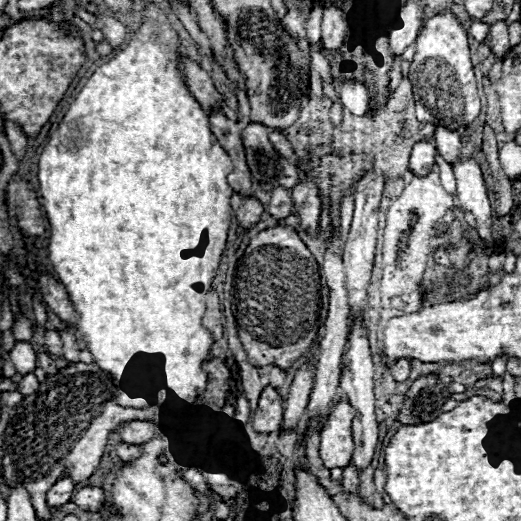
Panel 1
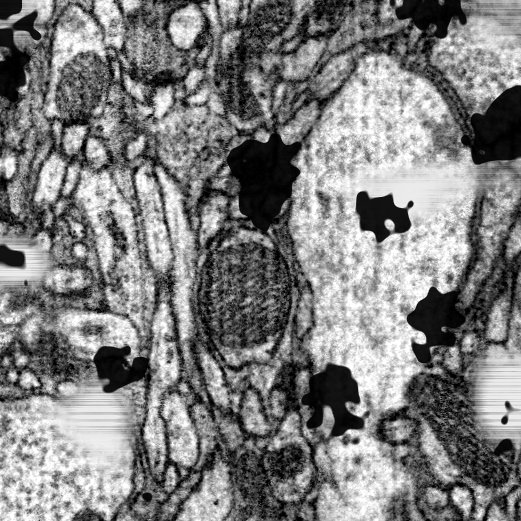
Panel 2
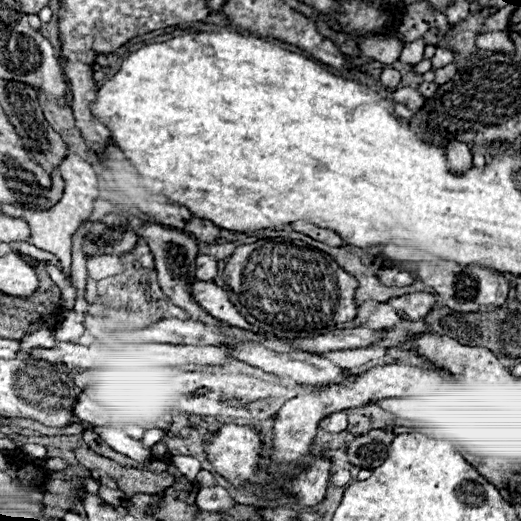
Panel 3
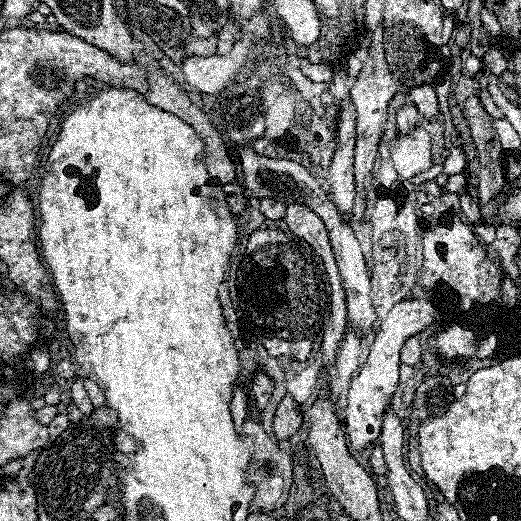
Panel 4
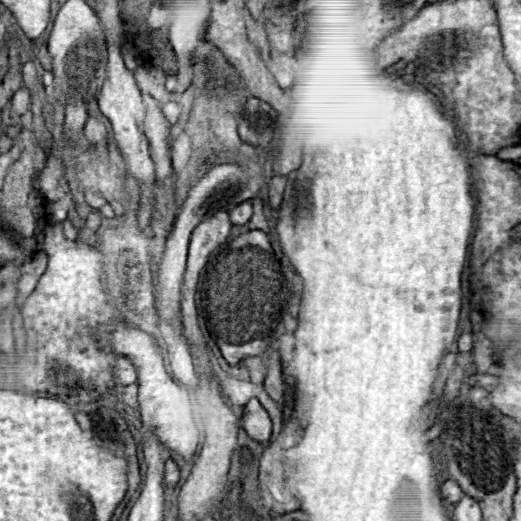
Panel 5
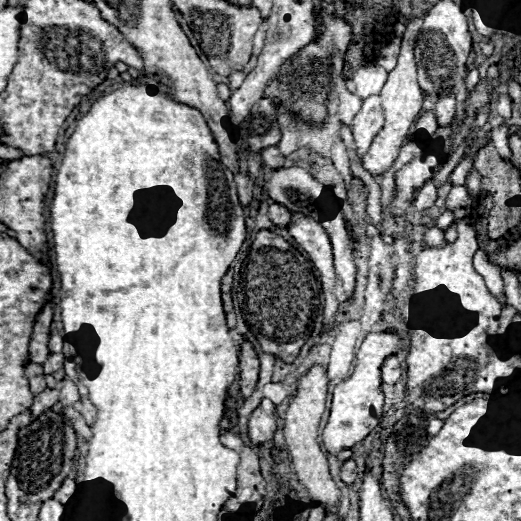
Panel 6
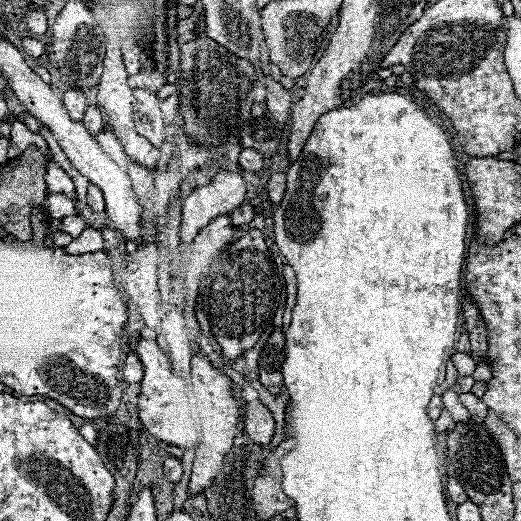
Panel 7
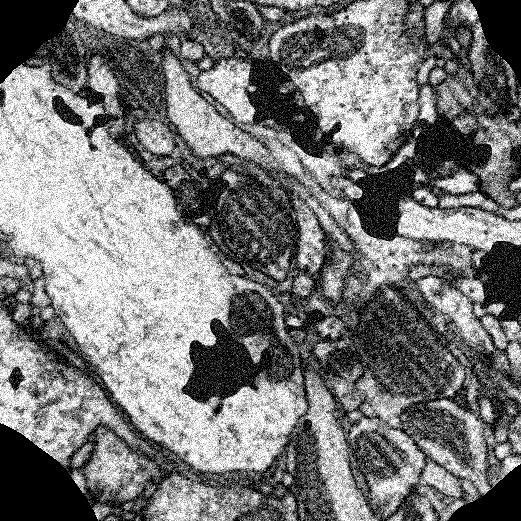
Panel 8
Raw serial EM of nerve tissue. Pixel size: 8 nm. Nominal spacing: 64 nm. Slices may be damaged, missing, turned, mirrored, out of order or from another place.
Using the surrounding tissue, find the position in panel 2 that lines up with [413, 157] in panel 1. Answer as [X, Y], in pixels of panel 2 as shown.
[107, 157]

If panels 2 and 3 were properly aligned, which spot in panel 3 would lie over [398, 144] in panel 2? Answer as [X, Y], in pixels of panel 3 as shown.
[181, 99]

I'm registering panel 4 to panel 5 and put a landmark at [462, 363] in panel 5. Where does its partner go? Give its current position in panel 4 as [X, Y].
[74, 390]

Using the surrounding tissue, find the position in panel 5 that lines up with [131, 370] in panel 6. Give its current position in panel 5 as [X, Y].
[389, 370]

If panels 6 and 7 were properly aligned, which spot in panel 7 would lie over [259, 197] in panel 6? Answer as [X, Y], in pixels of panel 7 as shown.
[261, 197]

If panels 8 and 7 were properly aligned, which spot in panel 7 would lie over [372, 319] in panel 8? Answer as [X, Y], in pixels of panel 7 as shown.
[214, 143]

